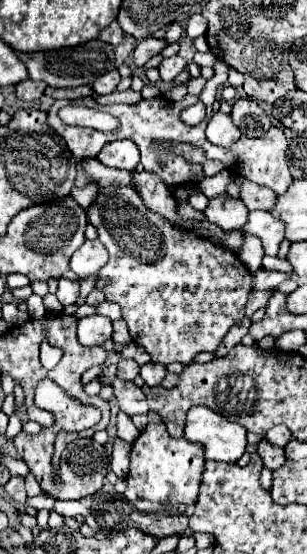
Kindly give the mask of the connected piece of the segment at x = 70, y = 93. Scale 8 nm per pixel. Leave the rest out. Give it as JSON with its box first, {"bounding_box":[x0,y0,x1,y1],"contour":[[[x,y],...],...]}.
{"bounding_box":[44,85,91,100],"contour":[[[88,85],[76,87],[76,88],[54,88],[46,87],[44,95],[52,97],[55,100],[75,100],[79,98],[84,98],[91,94],[91,87]]]}

